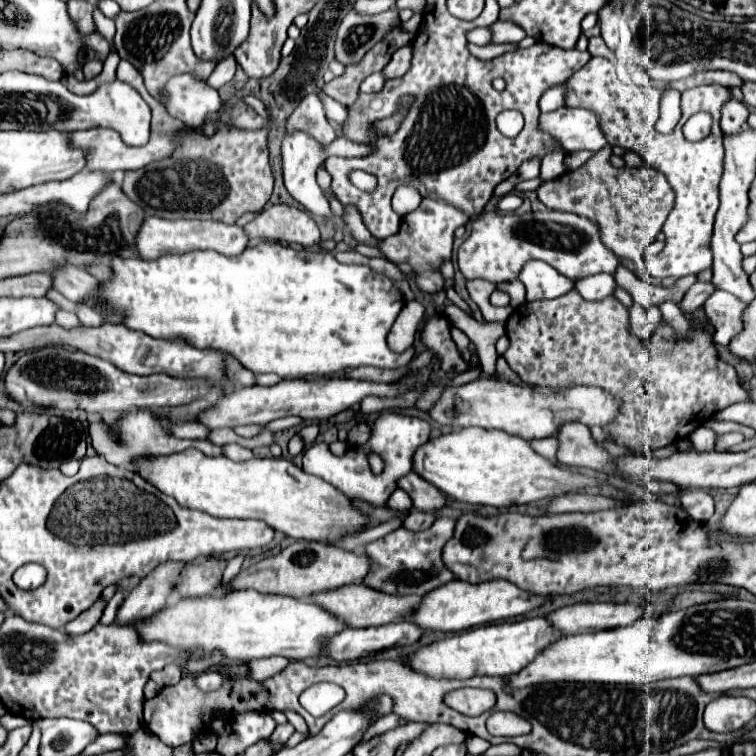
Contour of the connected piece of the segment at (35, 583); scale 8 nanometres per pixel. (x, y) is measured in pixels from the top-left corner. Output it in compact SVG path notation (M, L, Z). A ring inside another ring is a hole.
M36 563L25 564L13 574L14 583L24 590L34 590L46 580L47 572L43 566Z

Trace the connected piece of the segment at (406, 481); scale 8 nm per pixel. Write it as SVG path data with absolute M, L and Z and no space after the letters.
M410 472L404 478L400 478L398 486L410 494L414 508L420 508L420 512L422 510L434 512L434 510L442 510L446 506L446 494L442 494L438 488L434 488L432 484L422 480L416 472Z

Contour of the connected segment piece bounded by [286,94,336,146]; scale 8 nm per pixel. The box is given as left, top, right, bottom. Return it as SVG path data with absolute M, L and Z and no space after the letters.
M316 94L306 96L300 102L300 106L292 112L292 116L288 118L286 132L296 132L296 130L306 132L320 146L328 146L336 138L336 132L328 124L326 114L324 114L324 106Z

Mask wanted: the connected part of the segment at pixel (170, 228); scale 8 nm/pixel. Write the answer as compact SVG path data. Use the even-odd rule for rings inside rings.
M146 216L140 232L136 234L136 252L142 260L156 260L166 254L184 254L190 250L216 250L224 256L236 256L244 252L246 244L248 238L240 226L228 226L212 220L164 220L158 216Z

